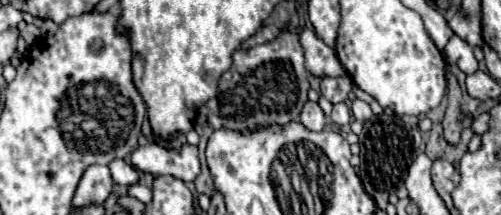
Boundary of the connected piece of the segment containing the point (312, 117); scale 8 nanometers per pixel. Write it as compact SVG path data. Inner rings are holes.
M306 101L304 109L300 113L300 123L304 123L304 127L308 127L310 131L322 131L326 125L326 117L322 113L322 109L318 107L318 103L314 101Z

